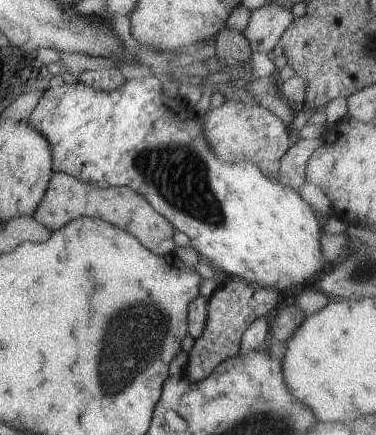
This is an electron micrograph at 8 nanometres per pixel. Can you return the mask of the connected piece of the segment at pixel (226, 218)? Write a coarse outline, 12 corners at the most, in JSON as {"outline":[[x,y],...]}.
{"outline":[[159,76],[43,92],[51,171],[126,187],[218,274],[325,263],[314,208],[214,156]]}

